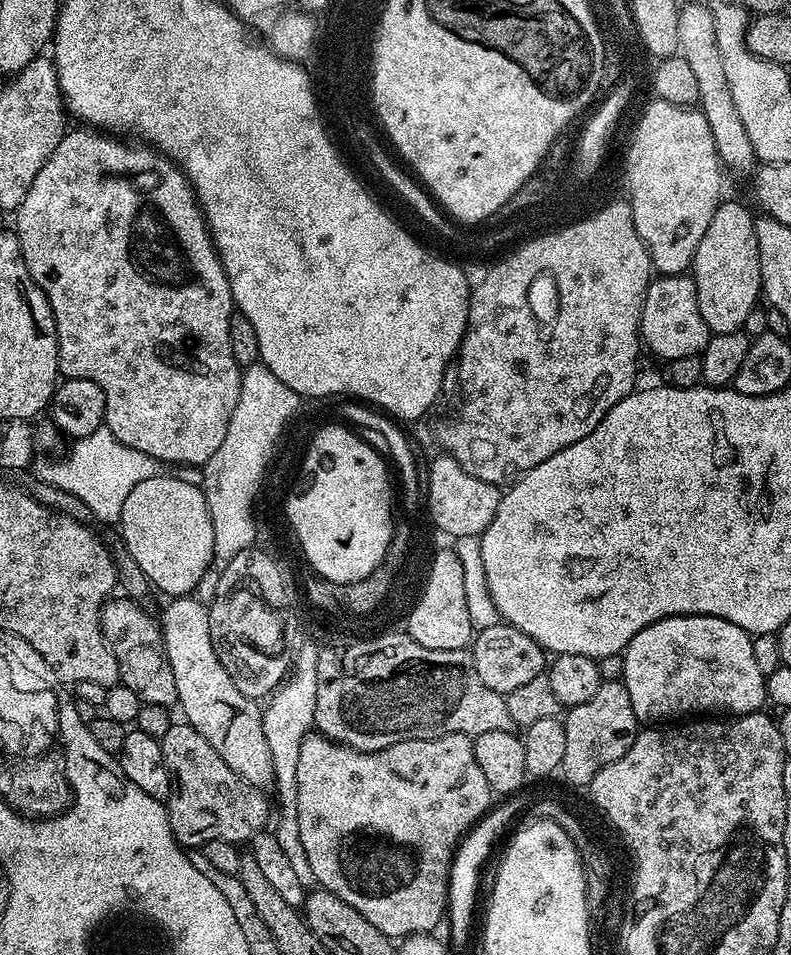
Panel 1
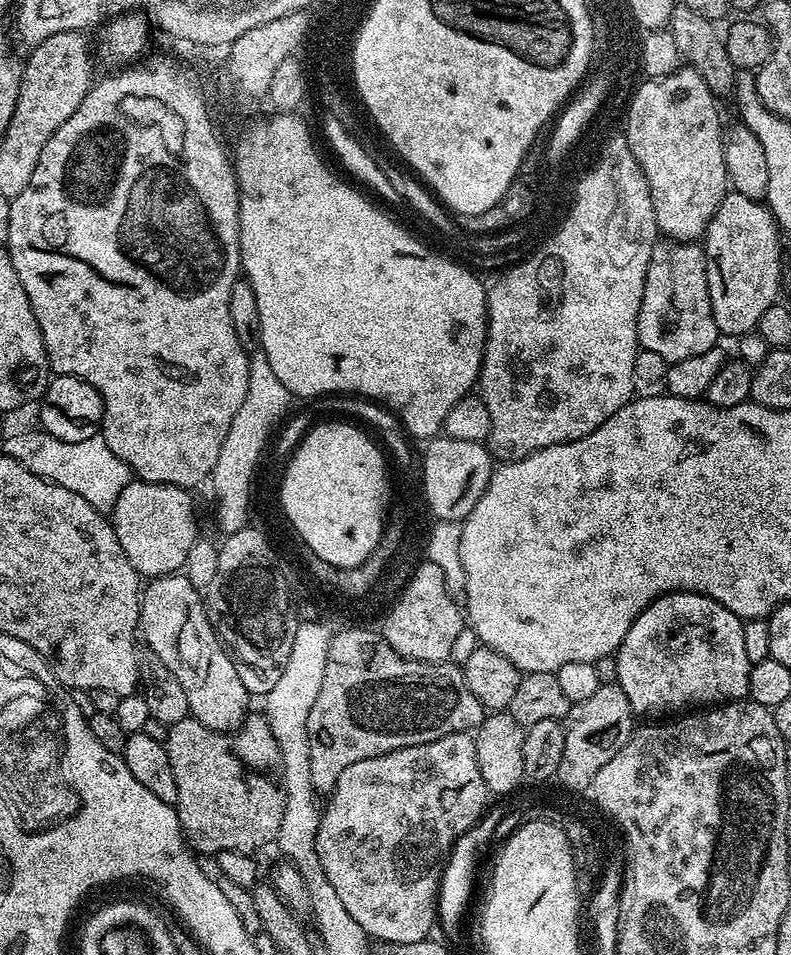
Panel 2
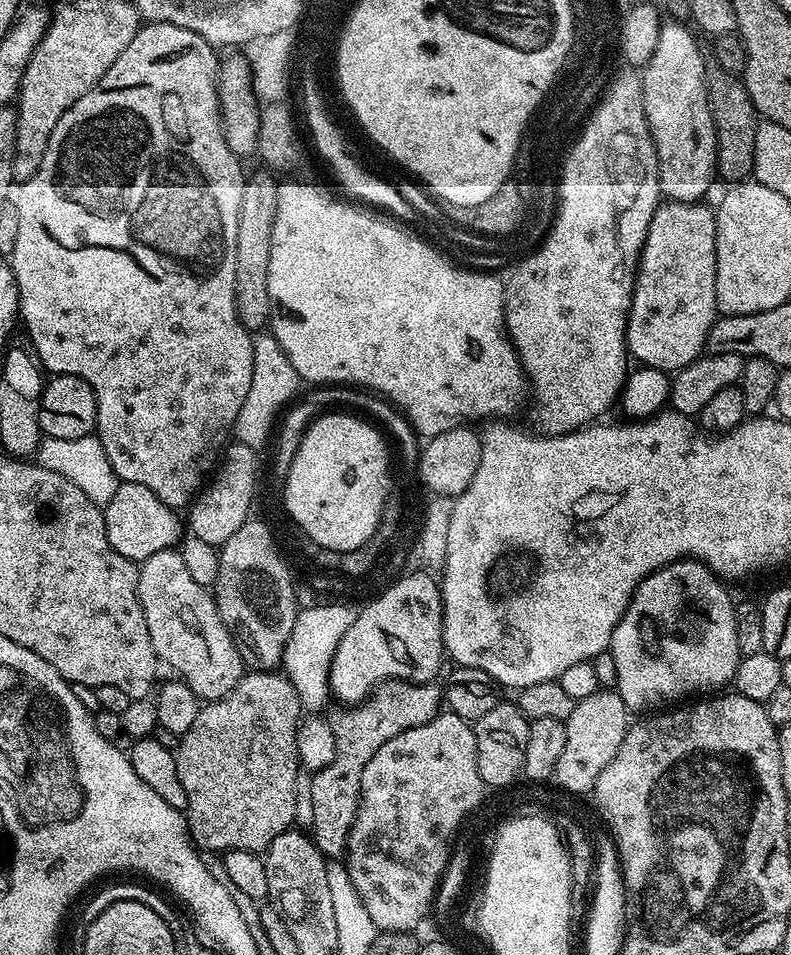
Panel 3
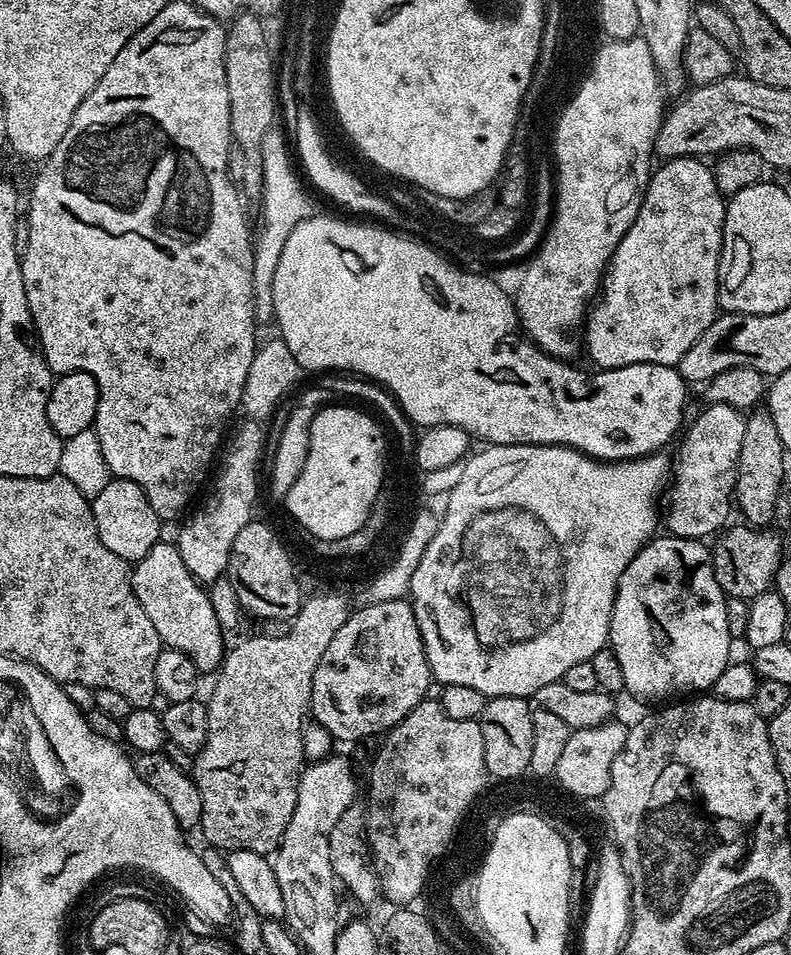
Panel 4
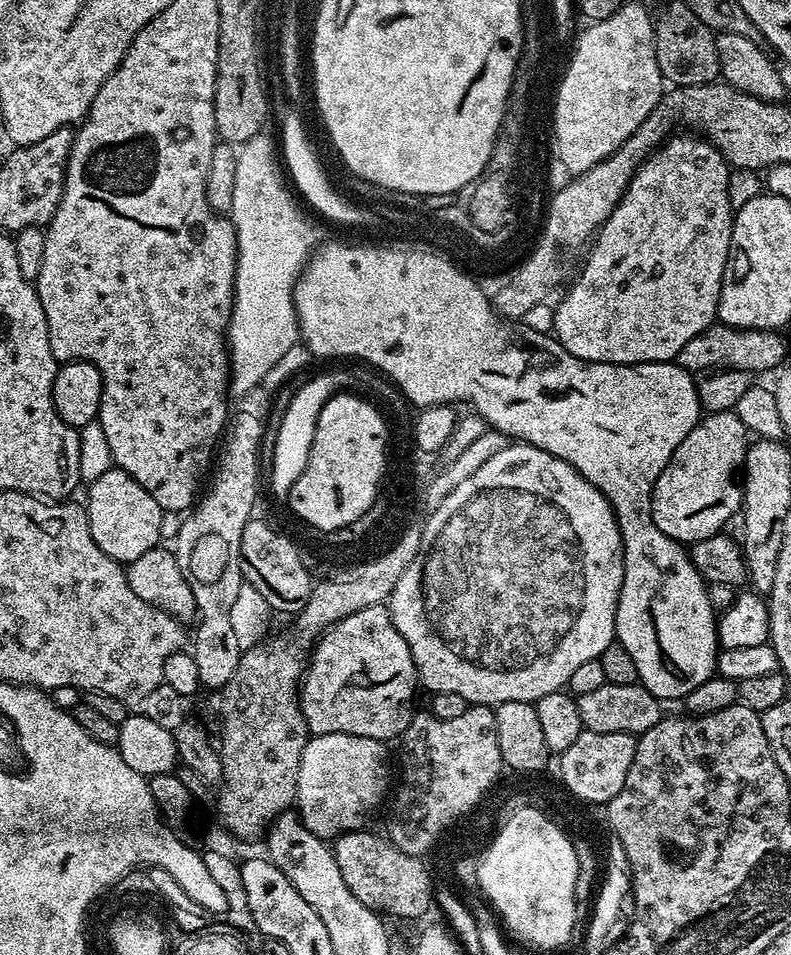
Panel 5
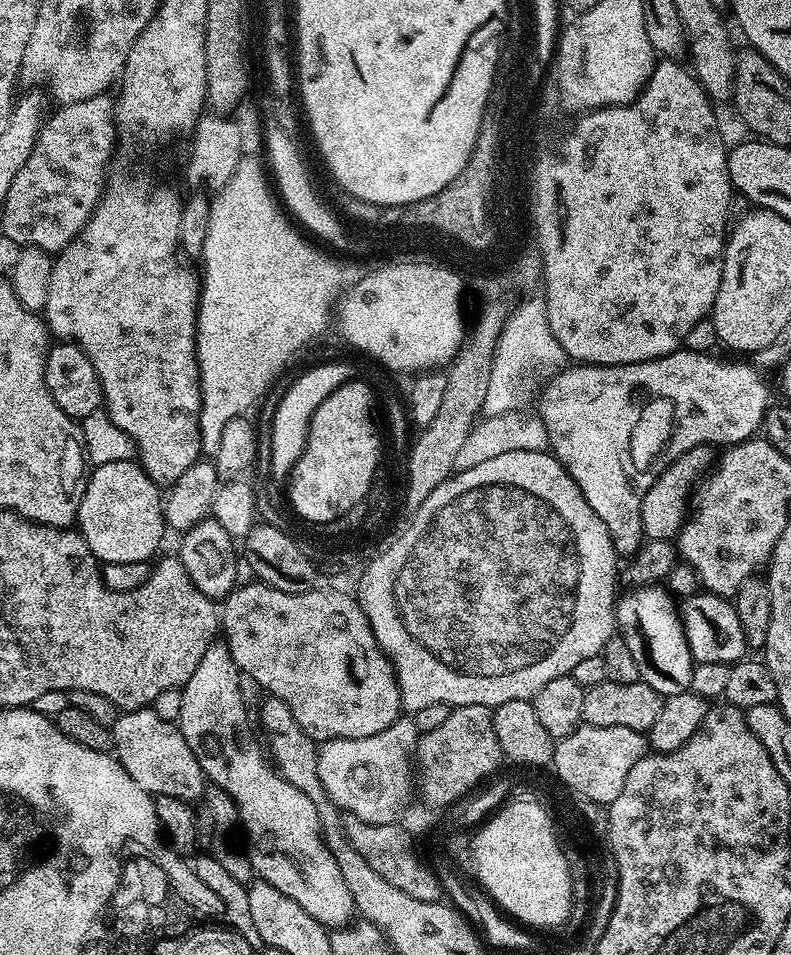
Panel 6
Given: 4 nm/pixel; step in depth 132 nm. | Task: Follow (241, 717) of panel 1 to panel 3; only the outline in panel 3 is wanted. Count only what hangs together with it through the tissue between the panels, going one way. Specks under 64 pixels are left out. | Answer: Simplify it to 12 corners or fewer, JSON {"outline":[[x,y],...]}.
{"outline":[[180,550],[139,565],[157,657],[201,701],[246,665]]}

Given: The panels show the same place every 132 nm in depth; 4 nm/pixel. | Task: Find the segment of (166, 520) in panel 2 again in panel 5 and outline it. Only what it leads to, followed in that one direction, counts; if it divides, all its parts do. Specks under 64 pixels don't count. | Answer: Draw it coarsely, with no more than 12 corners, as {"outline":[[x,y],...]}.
{"outline":[[120,468],[87,485],[94,542],[130,562],[166,513]]}

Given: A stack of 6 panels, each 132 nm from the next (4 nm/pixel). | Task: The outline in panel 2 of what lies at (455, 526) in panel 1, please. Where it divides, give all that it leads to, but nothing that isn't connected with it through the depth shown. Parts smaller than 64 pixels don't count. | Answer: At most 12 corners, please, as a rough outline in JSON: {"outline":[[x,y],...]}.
{"outline":[[479,439],[427,441],[423,503],[463,522],[494,471]]}

